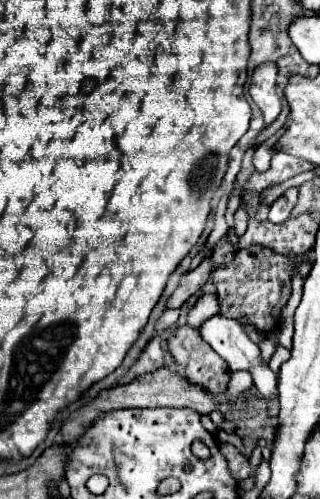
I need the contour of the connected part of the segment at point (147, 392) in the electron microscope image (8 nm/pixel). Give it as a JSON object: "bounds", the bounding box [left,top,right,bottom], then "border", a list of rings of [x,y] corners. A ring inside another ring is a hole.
{"bounds":[62,368,216,446],"border":[[[158,368],[150,374],[142,374],[138,378],[134,378],[130,384],[118,384],[114,388],[106,388],[102,390],[92,402],[84,404],[82,408],[78,408],[76,412],[72,412],[72,416],[62,422],[62,444],[70,446],[72,442],[76,442],[80,438],[80,434],[94,422],[94,418],[98,418],[100,414],[112,412],[112,410],[131,409],[131,408],[192,408],[198,414],[210,414],[216,406],[214,406],[214,396],[196,384],[190,384],[182,374],[178,372],[170,372],[168,368]]]}

